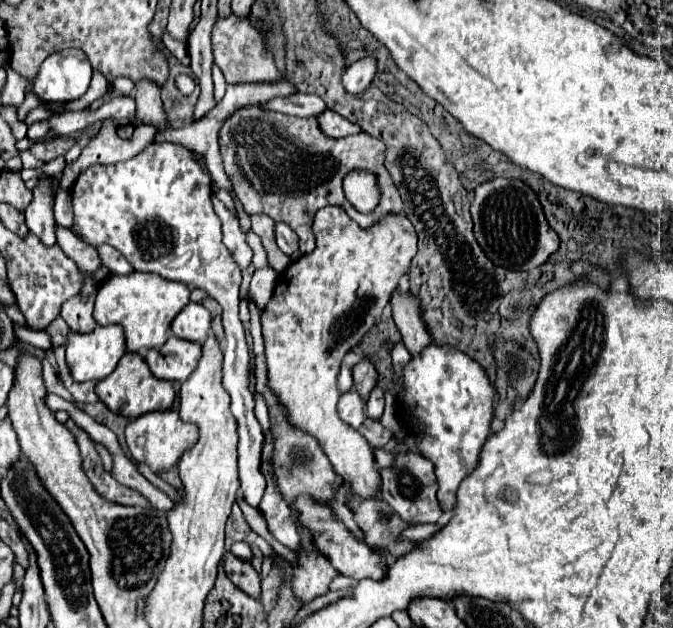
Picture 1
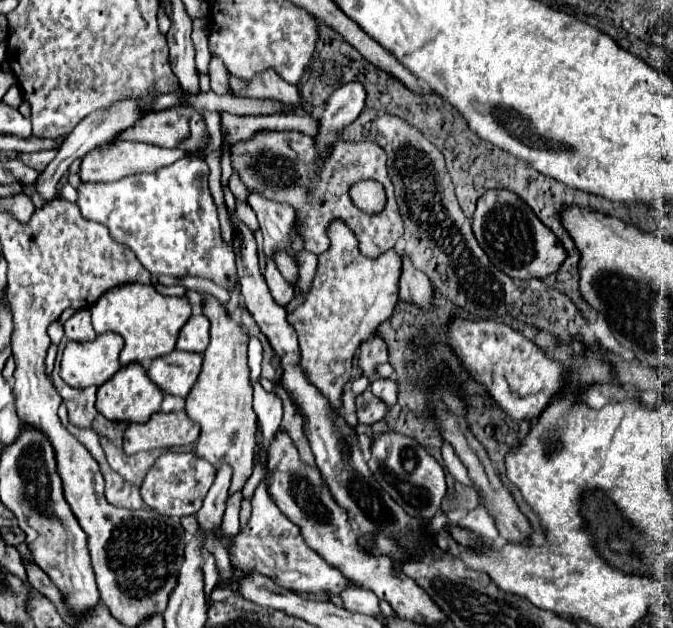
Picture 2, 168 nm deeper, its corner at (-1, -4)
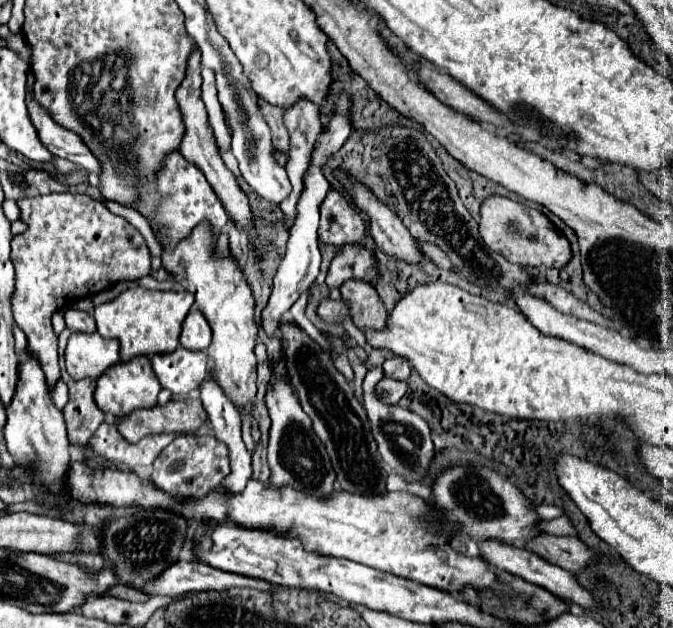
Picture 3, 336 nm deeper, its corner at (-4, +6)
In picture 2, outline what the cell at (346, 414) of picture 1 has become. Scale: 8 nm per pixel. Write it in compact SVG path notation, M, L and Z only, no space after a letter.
M369 389L357 397L357 417L365 425L371 425L375 421L385 419L387 411L389 411L387 405L379 397L375 397Z

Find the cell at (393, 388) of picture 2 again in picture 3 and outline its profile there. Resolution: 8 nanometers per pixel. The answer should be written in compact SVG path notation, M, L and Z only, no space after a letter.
M396 357L396 359L388 359L384 361L382 365L384 369L384 377L390 377L390 379L396 379L396 381L408 381L410 377L410 363L402 357Z

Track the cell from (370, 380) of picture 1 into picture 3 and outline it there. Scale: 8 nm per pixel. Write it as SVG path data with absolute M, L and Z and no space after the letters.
M348 279L342 283L340 291L342 299L350 305L350 317L358 329L380 331L386 327L388 313L372 285Z

